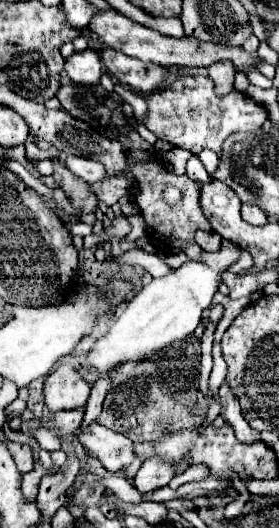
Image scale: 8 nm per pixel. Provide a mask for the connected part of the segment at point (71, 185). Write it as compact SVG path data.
M54 160L54 166L56 166L54 178L56 178L56 180L62 184L62 188L72 196L72 204L74 204L76 208L82 208L82 216L94 212L96 206L98 206L98 198L86 188L86 184L80 182L66 166L62 166L60 160Z

